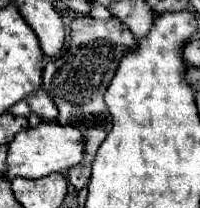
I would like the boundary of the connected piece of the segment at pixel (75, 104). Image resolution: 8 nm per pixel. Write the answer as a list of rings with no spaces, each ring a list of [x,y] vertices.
[[[91,16],[75,18],[75,22],[71,22],[69,36],[71,36],[71,42],[69,42],[67,50],[45,66],[43,88],[45,88],[45,92],[49,92],[49,98],[55,102],[55,106],[59,110],[57,122],[71,124],[77,130],[85,132],[85,156],[83,156],[81,164],[69,168],[65,172],[67,180],[79,190],[87,184],[95,152],[111,128],[111,120],[109,120],[111,114],[105,108],[103,96],[107,92],[107,86],[109,86],[123,54],[137,50],[137,42],[135,42],[133,34],[129,32],[129,28],[117,18],[107,20],[107,22],[95,20]]]

